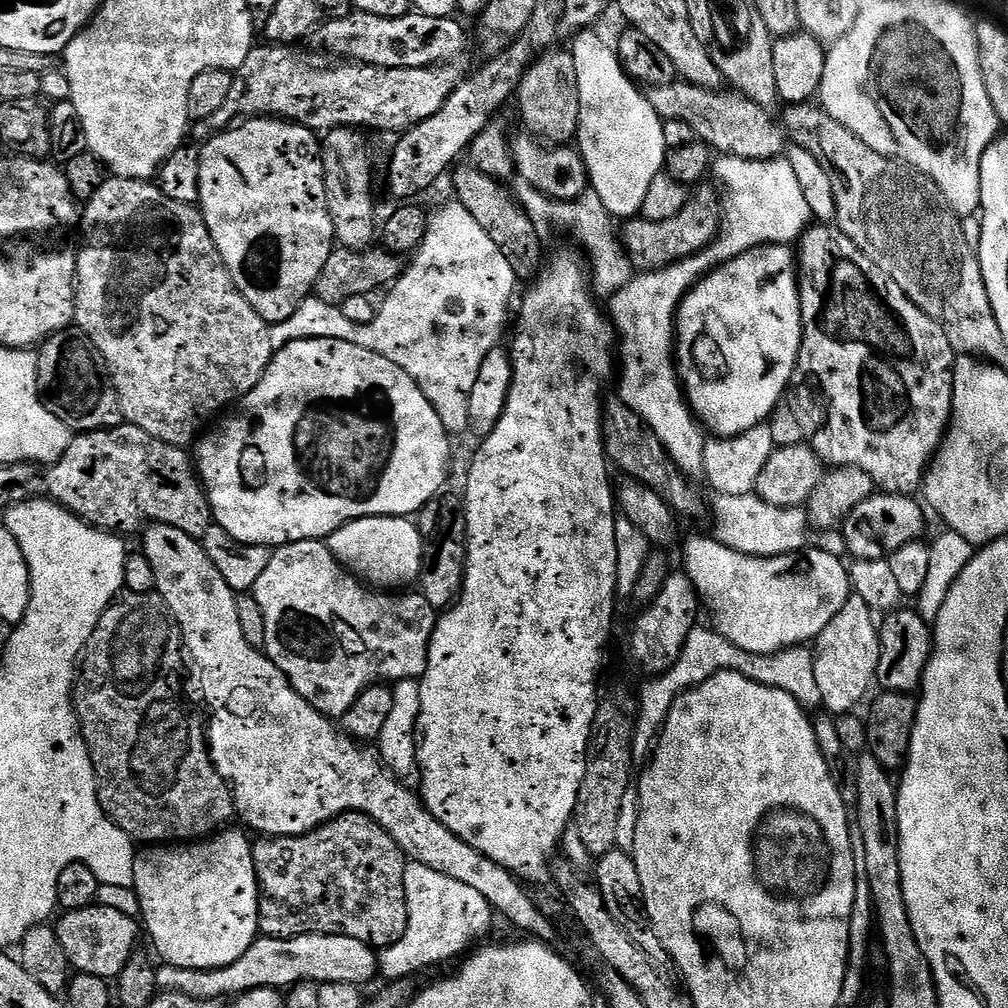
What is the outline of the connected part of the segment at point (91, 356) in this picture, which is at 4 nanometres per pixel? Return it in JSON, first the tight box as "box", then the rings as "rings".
{"box":[36,330,125,433],"rings":[[[65,330],[49,336],[39,345],[36,365],[45,405],[73,433],[115,430],[125,423],[118,394],[102,371],[102,361],[91,338],[83,332]]]}

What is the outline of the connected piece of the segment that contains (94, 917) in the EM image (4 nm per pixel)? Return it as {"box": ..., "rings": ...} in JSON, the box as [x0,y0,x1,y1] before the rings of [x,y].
{"box":[54,903,142,982],"rings":[[[97,903],[65,911],[63,915],[60,921],[55,921],[54,927],[58,942],[62,942],[62,950],[66,950],[69,965],[77,973],[85,972],[109,982],[115,981],[122,974],[126,962],[130,962],[137,952],[139,944],[136,943],[140,936],[142,940],[142,928],[137,917]]]}

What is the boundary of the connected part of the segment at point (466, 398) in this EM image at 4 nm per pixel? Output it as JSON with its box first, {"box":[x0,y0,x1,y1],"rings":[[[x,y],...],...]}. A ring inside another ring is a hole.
{"box":[270,202,518,434],"rings":[[[459,202],[451,203],[446,205],[445,208],[438,209],[436,213],[434,211],[431,213],[424,245],[411,257],[411,260],[413,259],[412,264],[410,260],[410,263],[397,278],[396,283],[387,289],[386,295],[388,297],[382,302],[379,301],[376,317],[369,324],[352,324],[349,319],[343,317],[343,312],[339,306],[309,298],[302,302],[302,306],[298,306],[298,310],[294,310],[294,314],[290,314],[290,318],[286,318],[286,322],[278,322],[271,325],[270,342],[273,349],[277,349],[285,348],[291,340],[338,338],[342,342],[354,342],[354,346],[362,346],[366,350],[374,350],[374,354],[382,354],[382,358],[390,358],[390,362],[394,362],[394,366],[406,370],[406,374],[410,374],[410,378],[414,378],[414,382],[422,390],[422,394],[426,394],[426,398],[432,403],[434,410],[438,410],[438,418],[442,418],[442,426],[446,426],[449,434],[456,434],[456,432],[464,434],[468,431],[467,411],[474,382],[478,379],[482,362],[486,360],[486,356],[501,343],[500,339],[504,336],[504,323],[508,320],[508,303],[512,300],[512,291],[518,287],[518,281],[514,270],[510,270],[510,262],[506,262],[506,254],[502,254],[502,250],[498,250],[498,246],[494,246],[494,241],[490,239],[490,234],[486,234],[484,227],[478,222],[474,222],[474,217],[470,215],[470,210],[466,210]]]}

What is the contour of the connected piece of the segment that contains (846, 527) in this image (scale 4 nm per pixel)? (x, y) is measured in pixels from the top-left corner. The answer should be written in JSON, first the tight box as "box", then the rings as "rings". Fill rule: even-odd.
{"box":[842,494,925,560],"rings":[[[873,494],[866,502],[859,504],[842,524],[849,553],[858,560],[883,560],[886,554],[921,539],[925,535],[925,509],[920,509],[916,502],[910,496]]]}

